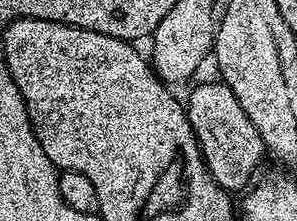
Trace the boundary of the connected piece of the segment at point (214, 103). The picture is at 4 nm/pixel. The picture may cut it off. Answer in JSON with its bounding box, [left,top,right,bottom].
[185,80,267,190]

